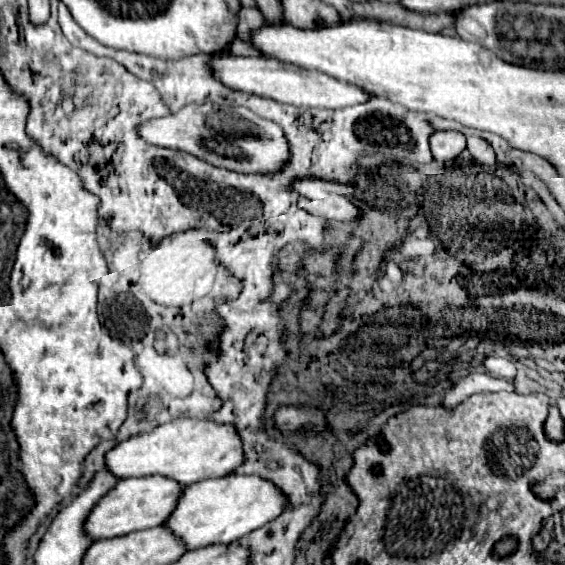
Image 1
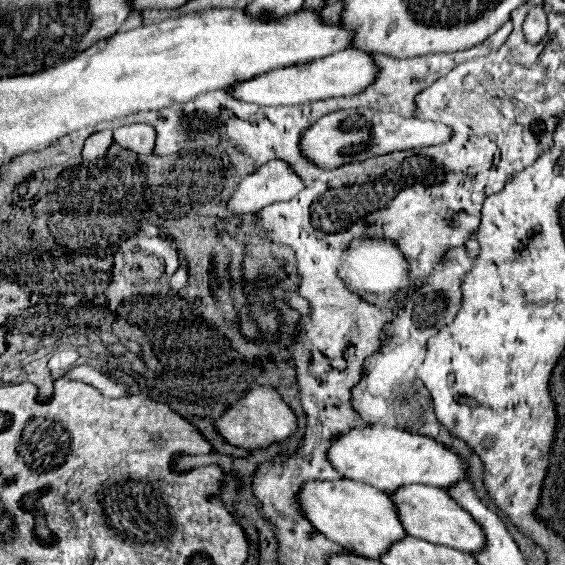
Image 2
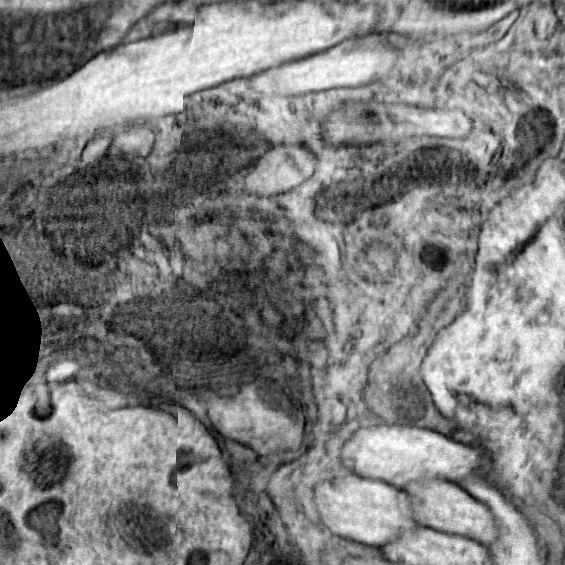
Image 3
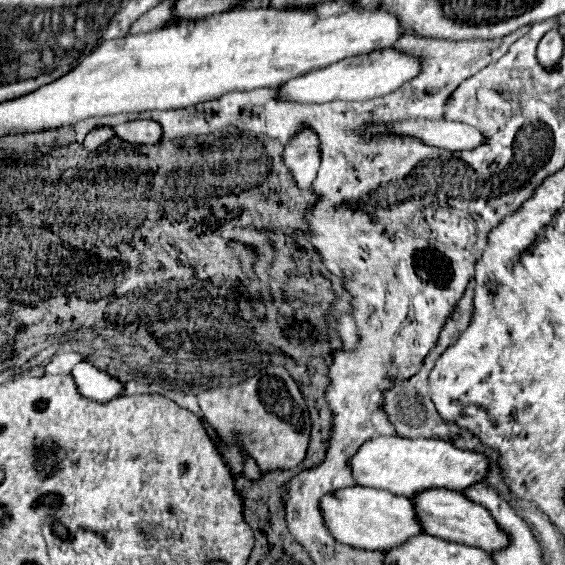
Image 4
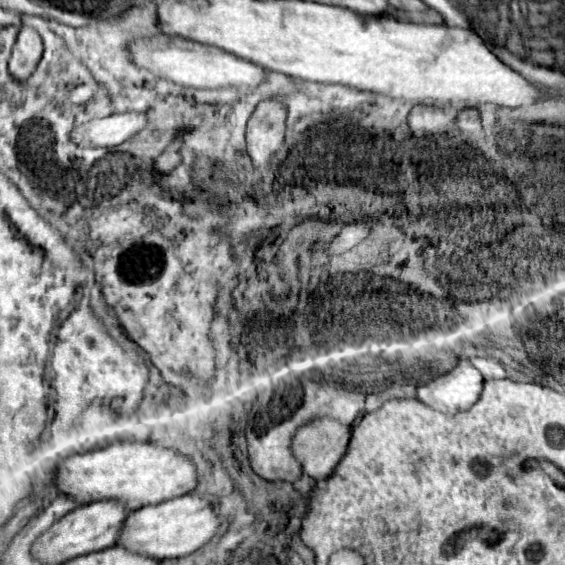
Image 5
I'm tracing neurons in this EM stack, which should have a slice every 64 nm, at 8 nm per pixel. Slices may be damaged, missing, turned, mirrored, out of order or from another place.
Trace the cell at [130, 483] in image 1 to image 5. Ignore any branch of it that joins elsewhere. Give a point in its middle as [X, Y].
[88, 529]

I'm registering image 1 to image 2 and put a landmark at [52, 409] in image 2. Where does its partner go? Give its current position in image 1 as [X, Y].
[504, 417]

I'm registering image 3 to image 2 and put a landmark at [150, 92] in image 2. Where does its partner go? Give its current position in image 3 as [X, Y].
[146, 105]

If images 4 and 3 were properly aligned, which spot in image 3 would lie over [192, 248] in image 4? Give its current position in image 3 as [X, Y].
[191, 237]

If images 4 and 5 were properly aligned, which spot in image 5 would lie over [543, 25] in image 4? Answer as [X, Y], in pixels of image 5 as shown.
[37, 18]

